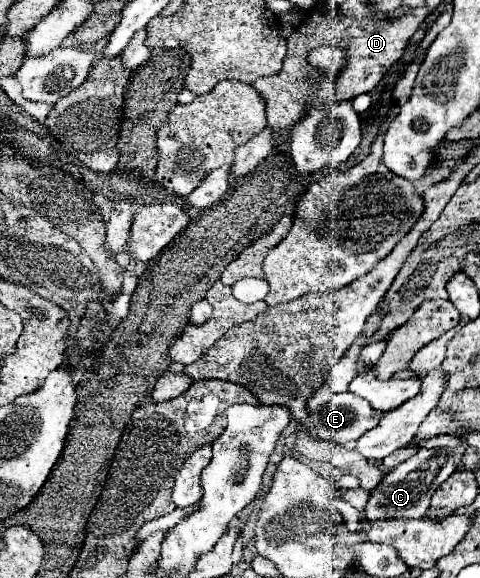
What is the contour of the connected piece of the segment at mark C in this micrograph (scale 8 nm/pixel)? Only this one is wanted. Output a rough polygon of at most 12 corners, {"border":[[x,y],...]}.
{"border":[[421,448],[383,476],[367,522],[423,518],[453,472],[451,448]]}

